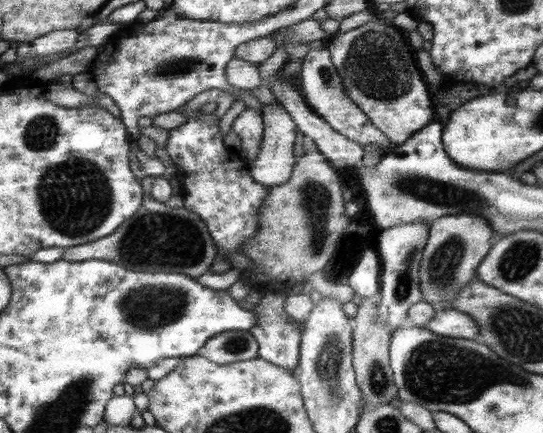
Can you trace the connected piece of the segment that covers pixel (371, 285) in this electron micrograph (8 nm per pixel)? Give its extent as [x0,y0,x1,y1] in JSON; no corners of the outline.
[346,248,381,298]

